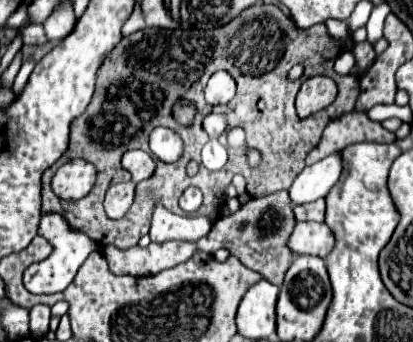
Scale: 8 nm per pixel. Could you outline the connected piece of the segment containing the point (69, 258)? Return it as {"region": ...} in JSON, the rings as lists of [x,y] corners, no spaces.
{"region":[[[44,213],[40,219],[38,235],[52,245],[52,285],[48,285],[48,293],[58,293],[72,283],[82,265],[76,261],[76,235],[72,237],[70,231],[72,227],[68,227],[66,217],[60,213]]]}

